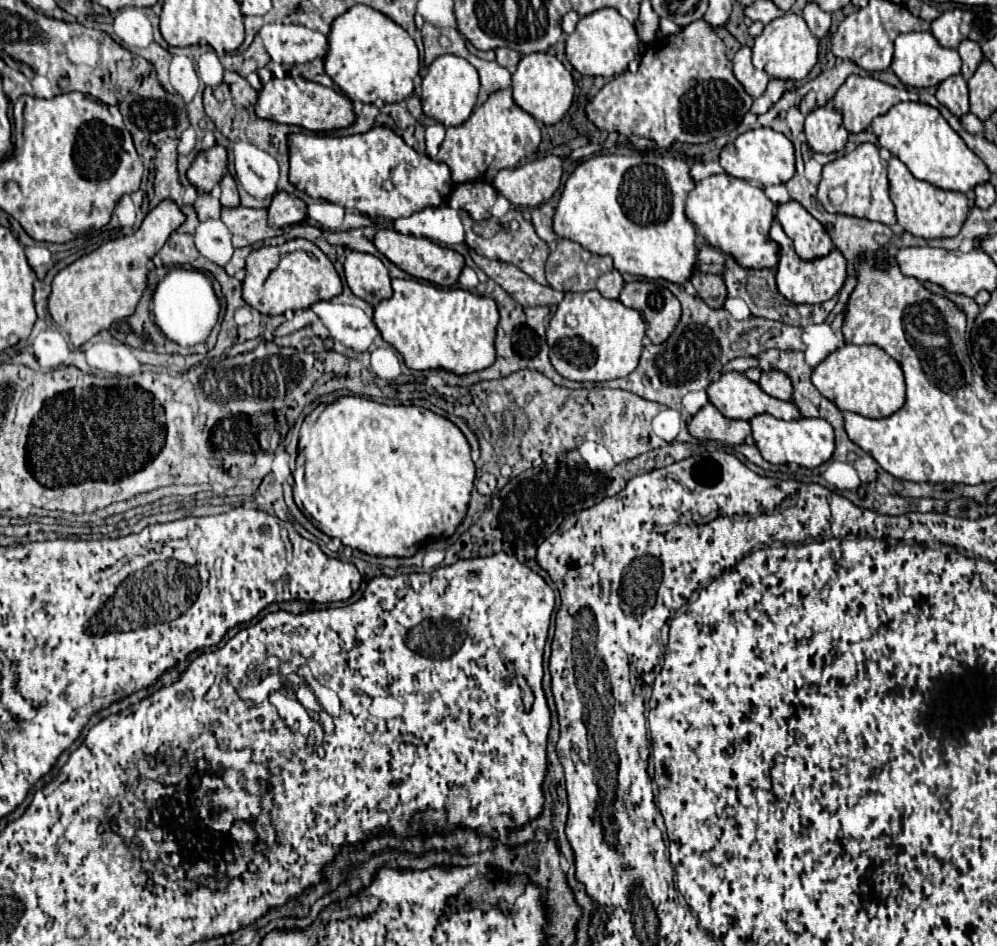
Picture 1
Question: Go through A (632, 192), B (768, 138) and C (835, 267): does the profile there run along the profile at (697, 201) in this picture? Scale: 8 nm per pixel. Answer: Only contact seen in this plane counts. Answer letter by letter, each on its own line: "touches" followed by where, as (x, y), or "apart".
A: touches (686, 214)
B: touches (743, 178)
C: touches (776, 242)

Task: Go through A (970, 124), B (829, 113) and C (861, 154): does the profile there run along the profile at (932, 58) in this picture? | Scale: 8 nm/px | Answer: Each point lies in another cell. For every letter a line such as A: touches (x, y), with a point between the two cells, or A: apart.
A: apart
B: apart
C: apart

